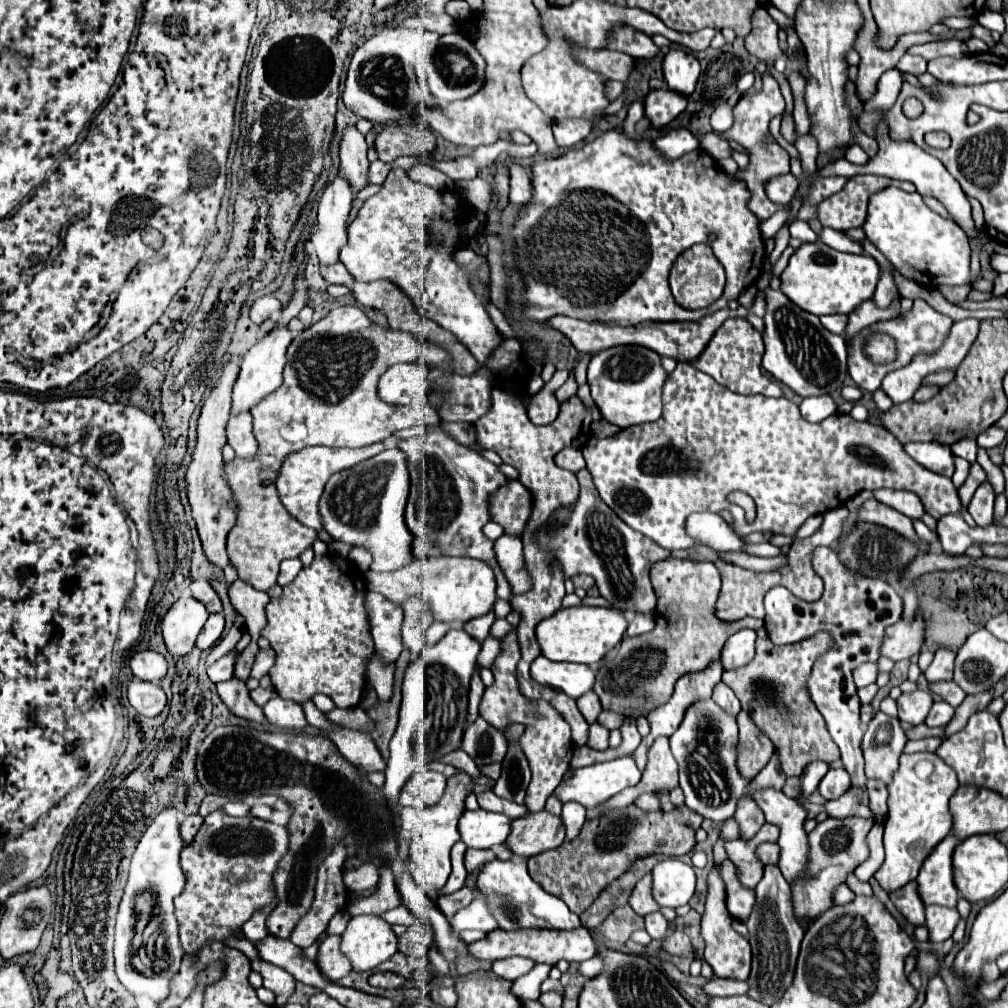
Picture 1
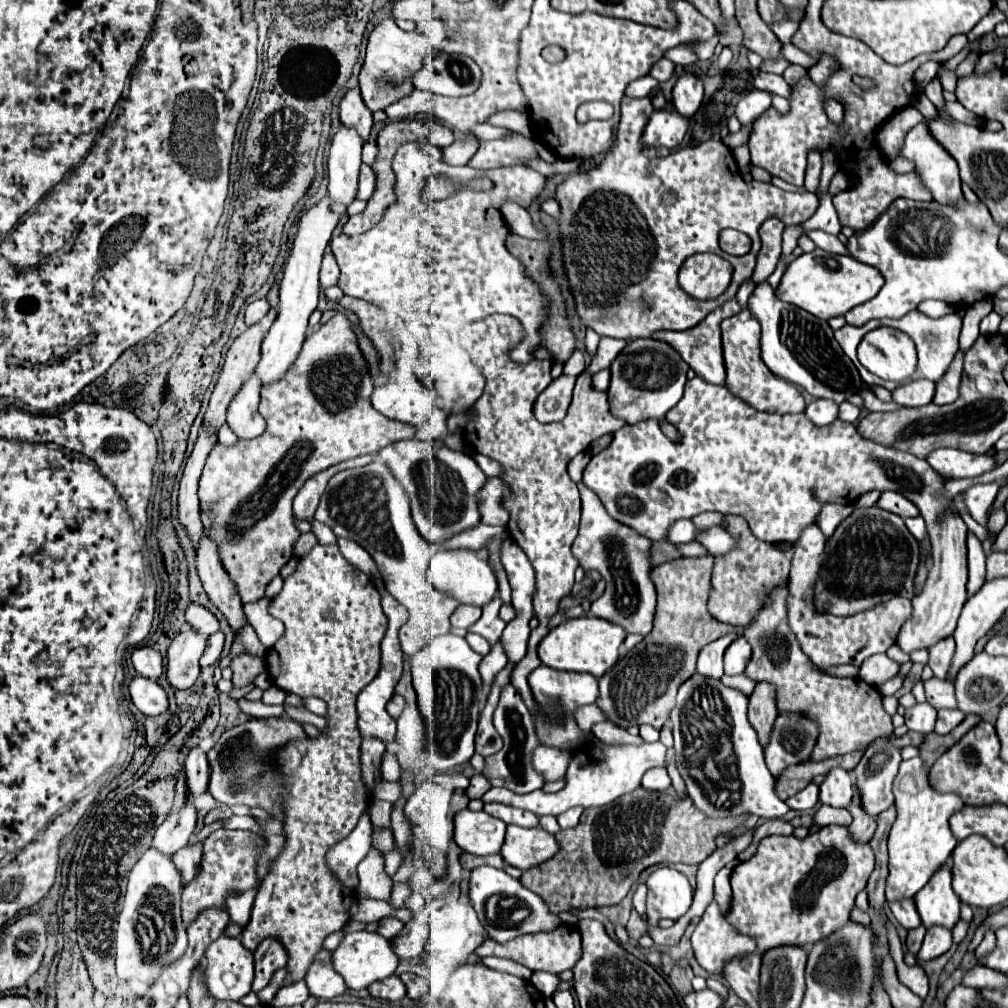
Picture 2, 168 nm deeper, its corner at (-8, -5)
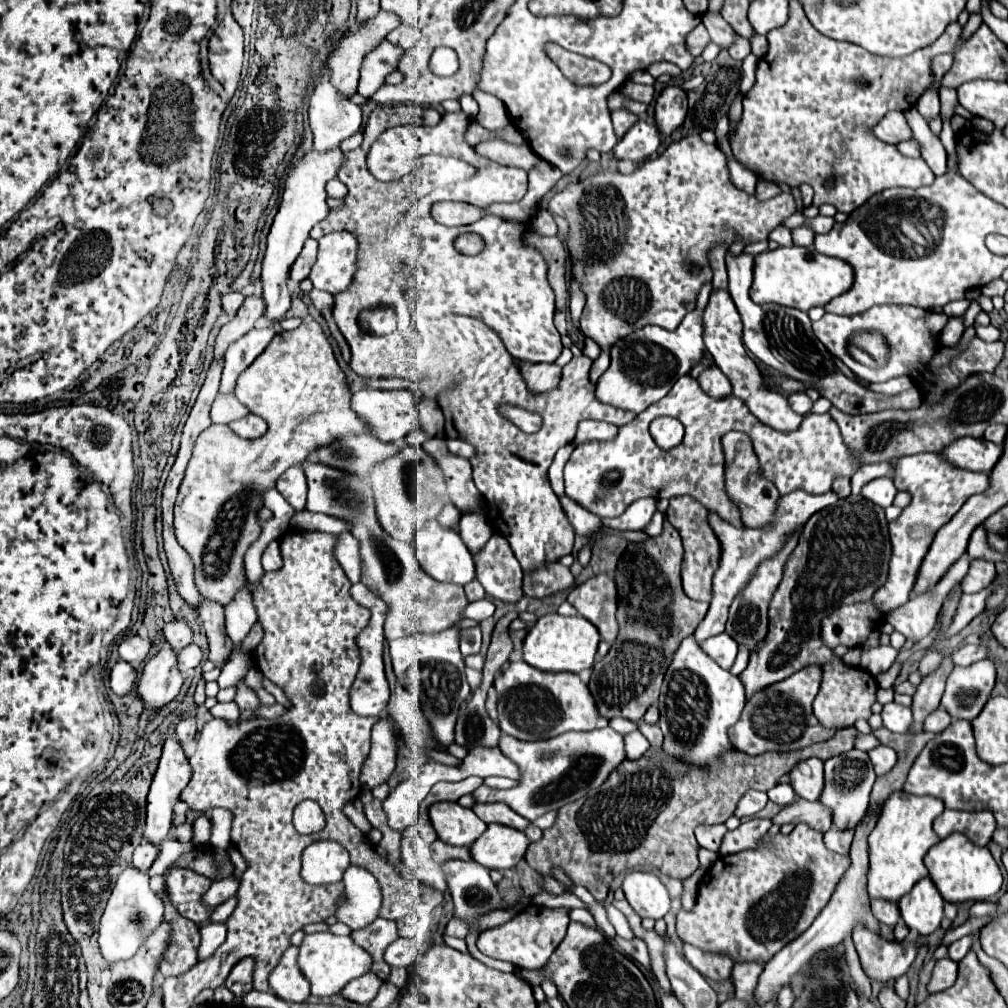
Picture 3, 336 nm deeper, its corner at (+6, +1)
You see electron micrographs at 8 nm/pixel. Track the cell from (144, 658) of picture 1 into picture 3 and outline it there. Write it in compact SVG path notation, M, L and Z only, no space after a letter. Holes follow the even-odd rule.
M131 636L131 638L125 638L121 644L119 644L119 656L129 662L133 668L137 668L145 656L149 654L149 648L151 648L151 642L149 638L141 638L141 636Z

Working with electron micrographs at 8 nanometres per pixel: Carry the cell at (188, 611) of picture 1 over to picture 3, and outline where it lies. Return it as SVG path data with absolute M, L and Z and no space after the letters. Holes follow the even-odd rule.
M165 644L143 668L137 682L137 698L145 710L159 710L177 698L183 676L177 670L177 654Z

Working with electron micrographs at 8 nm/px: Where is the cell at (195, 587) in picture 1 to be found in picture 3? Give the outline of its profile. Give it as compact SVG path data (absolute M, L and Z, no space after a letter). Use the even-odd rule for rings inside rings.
M173 620L173 622L165 624L163 636L165 636L165 642L169 646L173 646L175 652L179 652L185 646L189 646L191 644L191 638L193 638L193 634L191 634L189 626L185 624L185 620Z

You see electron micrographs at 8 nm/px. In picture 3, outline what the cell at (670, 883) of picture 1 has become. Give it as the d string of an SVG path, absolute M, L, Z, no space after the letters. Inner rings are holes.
M629 872L621 888L627 902L641 918L659 920L669 912L669 894L651 872Z

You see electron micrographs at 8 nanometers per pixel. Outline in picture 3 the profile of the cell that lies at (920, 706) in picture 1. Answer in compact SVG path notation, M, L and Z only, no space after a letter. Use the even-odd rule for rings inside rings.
M885 704L883 710L881 710L881 720L883 720L883 726L895 734L905 734L913 722L913 712L911 708L907 706L901 706L901 704Z

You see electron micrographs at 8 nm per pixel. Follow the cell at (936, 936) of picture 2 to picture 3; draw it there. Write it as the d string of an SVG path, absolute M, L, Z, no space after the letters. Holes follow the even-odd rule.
M861 926L853 932L853 944L857 948L861 968L875 982L893 982L895 978L903 976L911 962L919 952L919 938L907 938L901 942L903 954L895 954L895 942L887 942L869 930L861 930Z

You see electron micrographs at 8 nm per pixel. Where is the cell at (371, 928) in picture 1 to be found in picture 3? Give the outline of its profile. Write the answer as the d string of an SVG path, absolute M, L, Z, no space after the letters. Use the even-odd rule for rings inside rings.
M319 932L319 934L305 934L303 942L299 944L297 964L303 976L311 984L311 994L325 998L339 994L351 980L363 976L371 968L371 956L365 954L361 946L357 946L351 936L335 936L331 932Z

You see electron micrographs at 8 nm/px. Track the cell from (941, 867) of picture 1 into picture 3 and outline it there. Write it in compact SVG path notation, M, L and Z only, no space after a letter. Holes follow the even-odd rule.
M923 878L905 898L899 900L899 912L907 928L927 936L935 932L943 920L943 898L931 878Z

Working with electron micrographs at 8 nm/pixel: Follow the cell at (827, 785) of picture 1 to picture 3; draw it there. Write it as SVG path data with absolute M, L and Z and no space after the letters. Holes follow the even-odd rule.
M809 758L793 766L789 772L791 786L795 794L803 800L819 800L823 790L823 762L819 758Z

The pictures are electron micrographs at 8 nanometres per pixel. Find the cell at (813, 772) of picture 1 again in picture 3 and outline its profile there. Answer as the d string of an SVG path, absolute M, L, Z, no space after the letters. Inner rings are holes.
M779 784L779 786L771 788L771 792L767 792L767 796L771 798L771 802L775 802L779 806L787 806L795 800L795 792L789 784Z

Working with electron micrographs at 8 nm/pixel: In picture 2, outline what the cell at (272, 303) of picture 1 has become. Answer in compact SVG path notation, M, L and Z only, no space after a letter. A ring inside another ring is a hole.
M265 298L251 302L251 304L247 306L247 310L245 310L245 324L247 324L247 326L257 324L263 316L267 316L269 308L271 308L271 306L269 306L269 302L267 302Z

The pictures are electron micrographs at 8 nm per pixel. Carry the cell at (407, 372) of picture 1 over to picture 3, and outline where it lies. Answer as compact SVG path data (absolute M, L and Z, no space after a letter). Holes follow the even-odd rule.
M361 388L351 398L351 410L367 424L369 432L381 442L401 442L417 422L417 396L409 390L371 390Z

